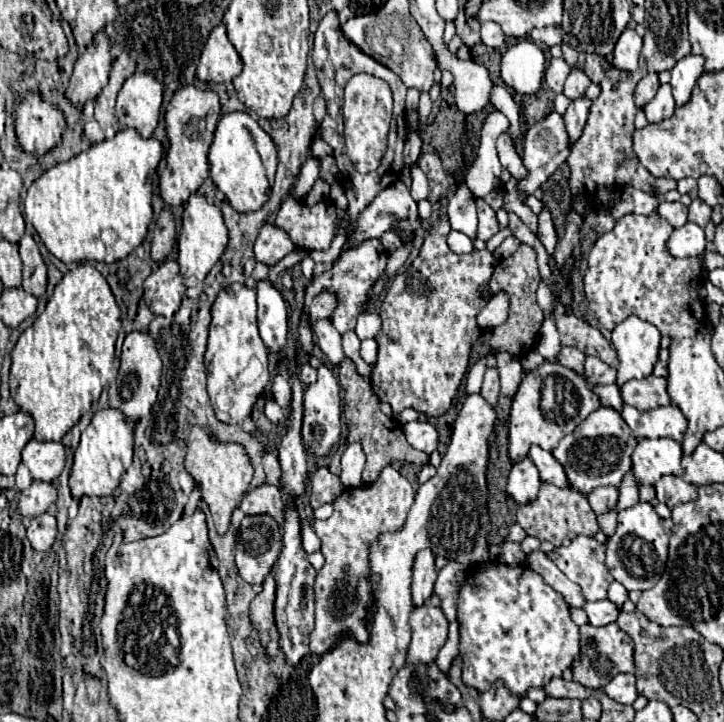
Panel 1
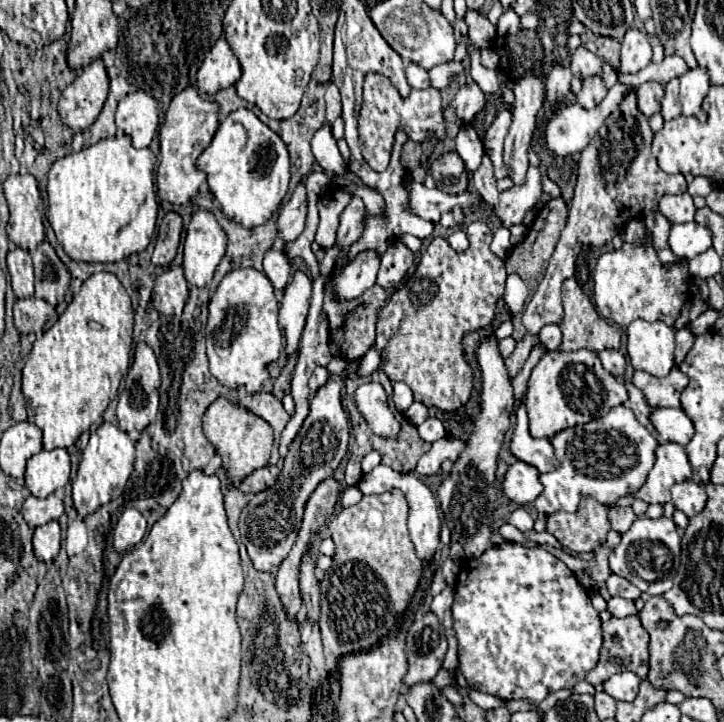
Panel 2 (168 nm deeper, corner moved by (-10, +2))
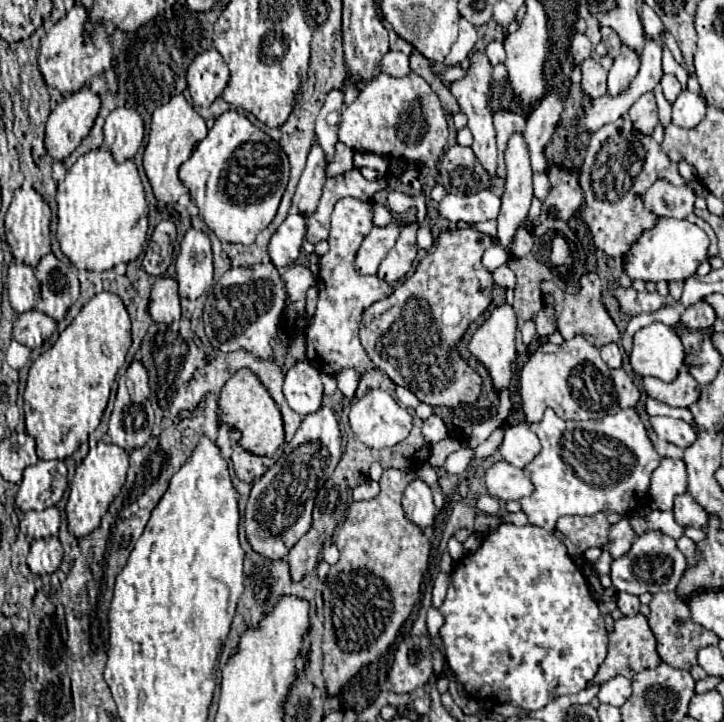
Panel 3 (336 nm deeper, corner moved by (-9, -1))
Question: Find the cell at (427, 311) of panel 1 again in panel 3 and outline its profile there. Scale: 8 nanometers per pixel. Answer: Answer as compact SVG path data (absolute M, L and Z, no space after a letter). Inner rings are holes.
M468 228L440 234L438 242L420 260L414 274L406 278L404 284L400 284L388 298L374 302L362 316L360 340L374 366L380 368L394 384L412 390L424 404L452 408L458 404L472 404L480 396L482 380L476 374L476 370L472 370L458 356L456 342L466 332L468 324L480 318L492 302L490 292L494 286L494 278L482 264L482 254L488 246L492 246L492 238L478 230ZM430 316L438 332L430 332Z

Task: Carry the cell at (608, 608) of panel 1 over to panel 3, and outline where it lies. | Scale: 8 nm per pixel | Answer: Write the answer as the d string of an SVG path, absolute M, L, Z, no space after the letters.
M618 592L616 594L616 604L618 604L618 610L624 614L624 616L636 616L638 614L638 606L640 606L640 600L628 592Z

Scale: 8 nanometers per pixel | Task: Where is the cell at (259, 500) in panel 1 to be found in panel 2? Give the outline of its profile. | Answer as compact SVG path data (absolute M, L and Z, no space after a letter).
M265 465L261 469L255 469L253 473L249 473L241 483L239 489L243 493L259 493L267 487L271 487L275 483L275 477L279 475L279 467L277 465Z

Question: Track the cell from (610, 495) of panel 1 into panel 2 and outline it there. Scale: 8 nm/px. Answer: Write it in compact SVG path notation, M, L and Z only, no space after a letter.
M611 507L611 509L609 509L611 527L613 527L619 535L627 533L627 529L633 525L635 519L637 519L637 517L635 517L635 513L633 513L631 507Z

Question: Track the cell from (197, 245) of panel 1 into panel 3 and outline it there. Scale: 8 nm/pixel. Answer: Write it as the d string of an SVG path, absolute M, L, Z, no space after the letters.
M190 228L184 236L184 240L180 242L180 254L176 258L176 280L180 286L180 296L186 298L198 298L202 296L210 286L212 286L212 244L208 234L204 234L202 230Z

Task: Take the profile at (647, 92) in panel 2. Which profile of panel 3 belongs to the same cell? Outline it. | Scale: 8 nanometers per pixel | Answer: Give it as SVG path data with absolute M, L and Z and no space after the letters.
M652 92L642 94L630 108L630 118L634 122L634 128L638 128L644 134L652 134L654 126L658 124L658 108L656 98Z

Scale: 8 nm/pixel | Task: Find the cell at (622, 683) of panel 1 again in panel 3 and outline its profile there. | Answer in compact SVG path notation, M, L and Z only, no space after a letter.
M614 676L606 684L602 684L598 692L600 702L612 704L612 706L622 706L630 696L632 696L632 684L624 676Z

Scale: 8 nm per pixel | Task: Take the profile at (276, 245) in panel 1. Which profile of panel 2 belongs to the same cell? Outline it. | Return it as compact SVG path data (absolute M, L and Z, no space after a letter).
M299 183L287 205L281 207L281 213L277 217L279 237L285 243L295 241L305 227L305 217L307 217L307 189L305 183Z

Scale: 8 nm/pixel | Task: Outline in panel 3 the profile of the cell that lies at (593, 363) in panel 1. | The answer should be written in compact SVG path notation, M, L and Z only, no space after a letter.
M606 344L600 352L602 352L602 360L610 368L622 368L622 352L620 352L618 344Z

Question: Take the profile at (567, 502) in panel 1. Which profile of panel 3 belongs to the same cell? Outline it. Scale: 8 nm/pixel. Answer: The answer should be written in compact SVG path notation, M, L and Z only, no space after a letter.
M596 512L594 516L564 516L556 528L584 552L588 548L602 548L608 542L610 522L604 512Z

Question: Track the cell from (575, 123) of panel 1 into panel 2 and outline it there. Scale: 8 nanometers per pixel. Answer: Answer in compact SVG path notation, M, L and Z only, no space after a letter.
M591 75L583 79L583 89L577 93L577 103L583 105L585 109L593 109L605 95L607 95L605 81L599 75Z

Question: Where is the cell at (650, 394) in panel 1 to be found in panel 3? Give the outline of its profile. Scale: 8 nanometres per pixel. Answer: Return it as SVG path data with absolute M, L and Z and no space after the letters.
M682 368L678 378L672 380L670 384L666 384L658 378L644 378L642 388L656 400L676 406L676 408L688 408L700 396L700 386L690 376L690 372L686 372L686 368Z

